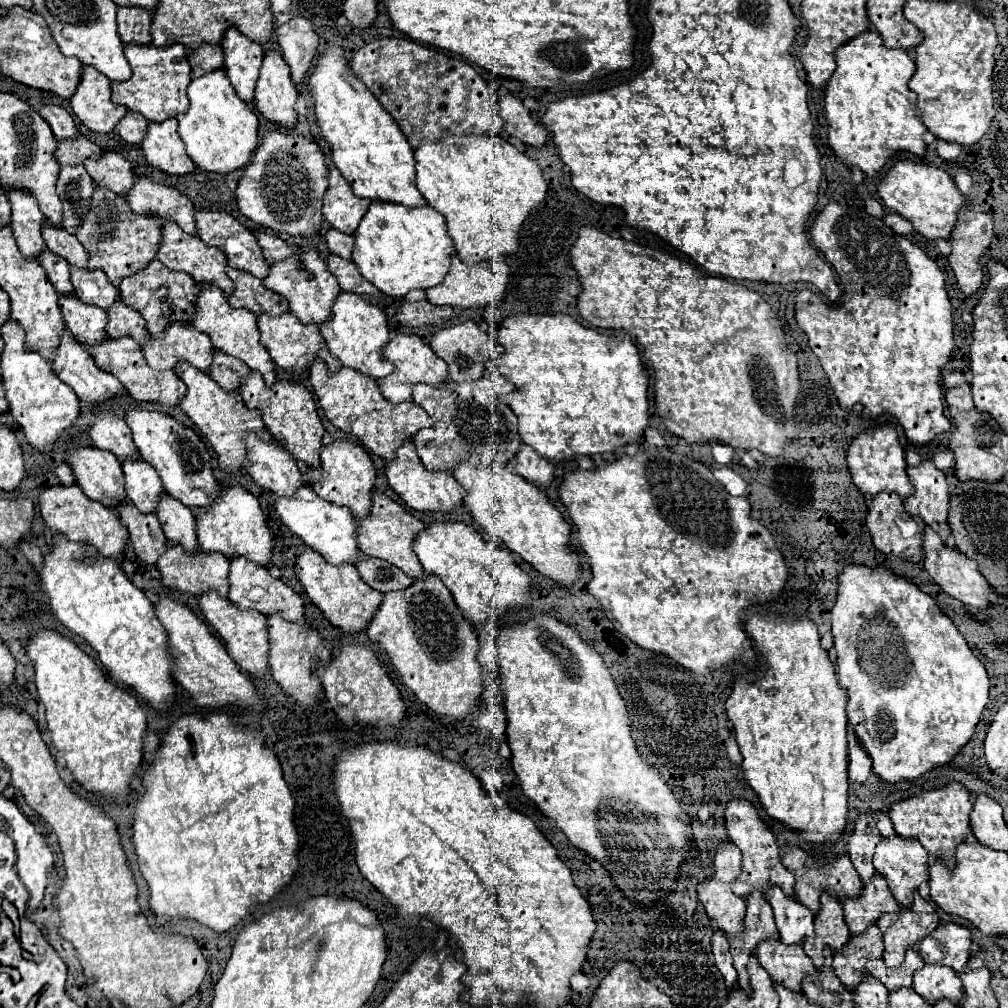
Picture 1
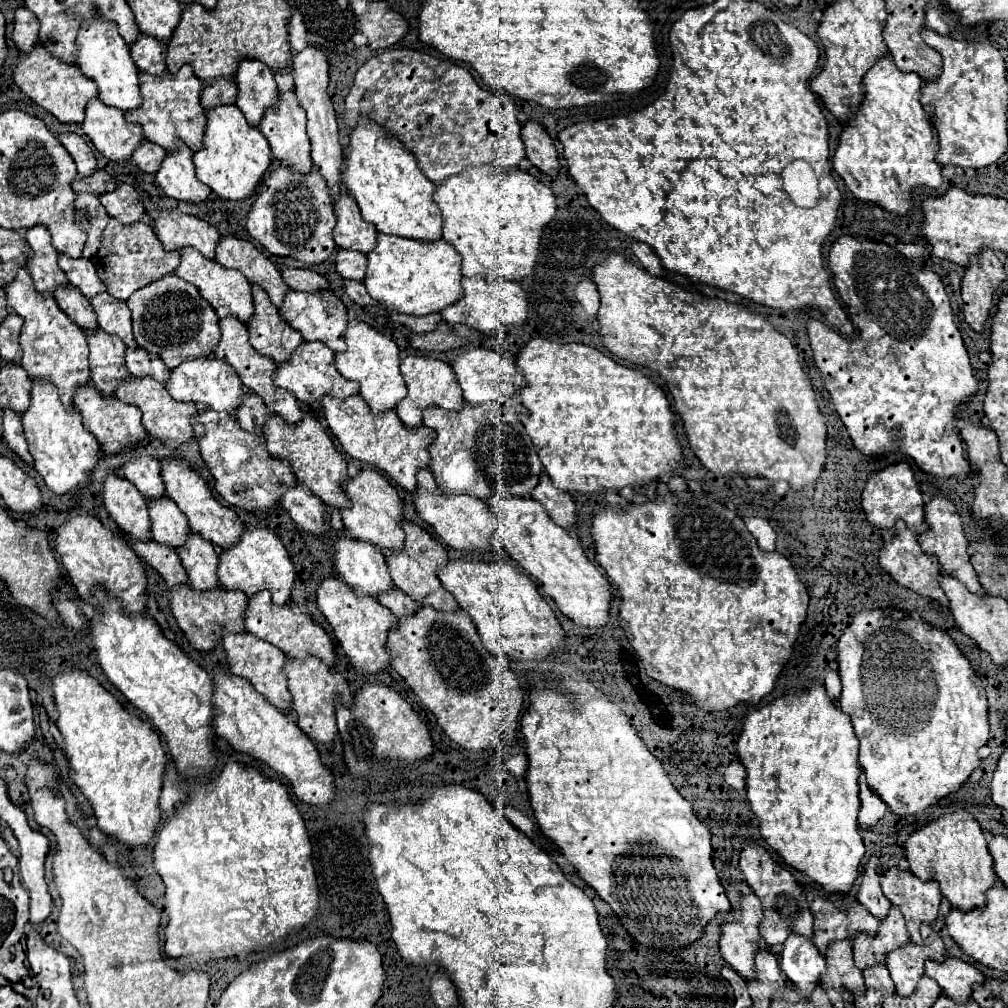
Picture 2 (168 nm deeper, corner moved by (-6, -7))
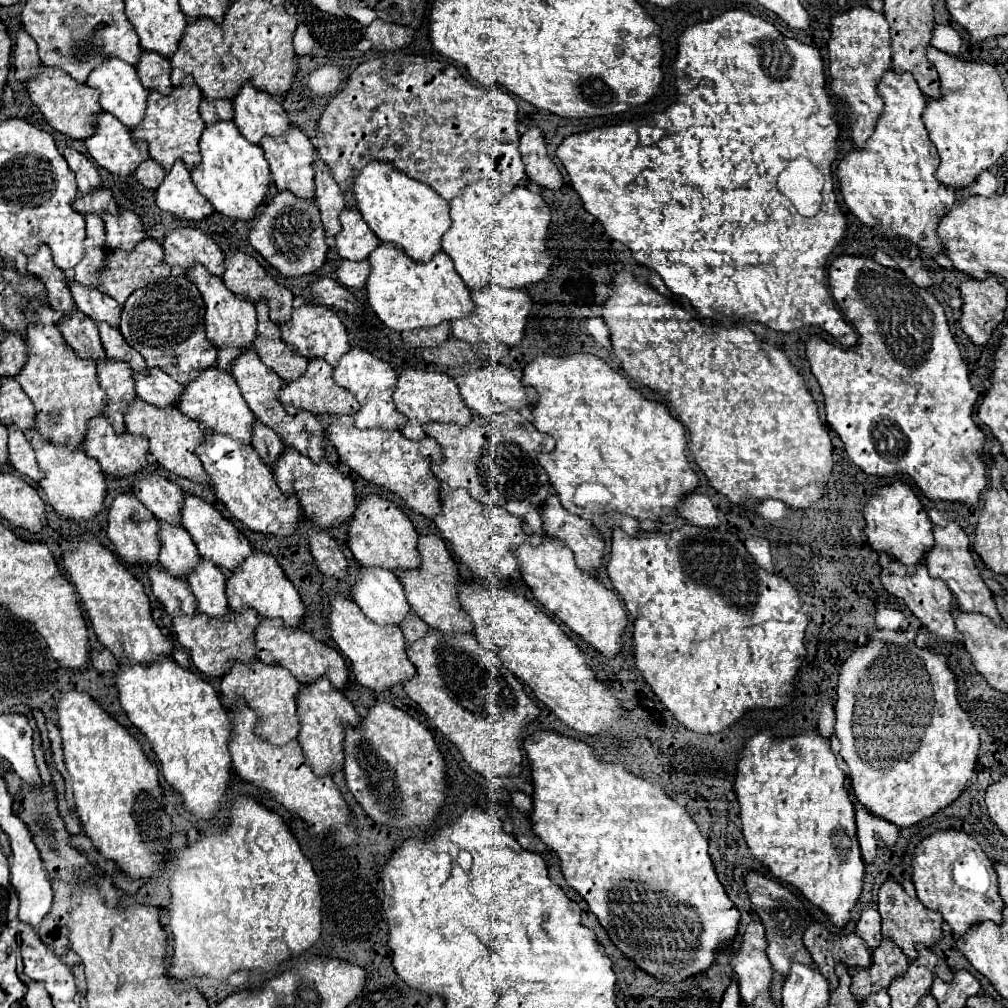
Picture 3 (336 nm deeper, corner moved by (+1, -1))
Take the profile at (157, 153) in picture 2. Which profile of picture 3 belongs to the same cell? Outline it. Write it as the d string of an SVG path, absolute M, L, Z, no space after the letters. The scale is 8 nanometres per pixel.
M145 159L137 171L135 171L135 177L147 187L147 189L155 189L157 183L161 183L161 177L165 177L165 169L155 161L155 159Z

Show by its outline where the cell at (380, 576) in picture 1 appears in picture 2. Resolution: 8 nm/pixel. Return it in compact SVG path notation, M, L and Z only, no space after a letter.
M392 589L390 593L386 593L386 595L380 595L378 597L378 601L384 605L384 607L388 607L388 609L392 609L392 613L398 617L398 619L406 619L406 617L412 617L414 615L414 611L416 609L420 609L408 595L404 595L400 589Z

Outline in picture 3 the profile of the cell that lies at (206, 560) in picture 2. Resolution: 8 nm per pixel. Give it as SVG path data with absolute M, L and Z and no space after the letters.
M199 559L197 569L187 577L187 583L199 603L201 613L209 617L223 617L229 611L225 597L225 575L211 559Z

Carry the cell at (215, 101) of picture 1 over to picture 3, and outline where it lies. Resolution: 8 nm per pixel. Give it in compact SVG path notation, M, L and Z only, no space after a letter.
M215 121L207 125L201 139L201 163L191 169L191 179L199 193L207 197L213 207L231 219L253 219L257 207L265 201L271 173L265 153L259 145L247 141L233 121Z

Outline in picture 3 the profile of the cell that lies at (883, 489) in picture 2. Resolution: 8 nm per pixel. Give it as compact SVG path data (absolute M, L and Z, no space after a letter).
M895 479L893 483L875 489L871 499L863 507L865 517L865 535L869 545L875 551L885 551L891 559L901 559L907 565L907 571L913 573L915 565L923 559L923 553L933 545L933 523L927 517L921 501L911 491L911 487L903 479Z

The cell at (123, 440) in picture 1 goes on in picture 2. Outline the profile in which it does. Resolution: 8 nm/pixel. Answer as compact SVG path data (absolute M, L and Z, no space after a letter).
M136 457L124 465L124 477L136 485L146 499L166 497L164 481L160 479L160 463L154 457Z

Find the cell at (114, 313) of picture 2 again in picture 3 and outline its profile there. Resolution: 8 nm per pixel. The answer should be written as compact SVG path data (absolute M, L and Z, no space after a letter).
M99 321L97 327L99 327L99 335L101 335L103 347L109 357L113 357L117 361L127 361L131 369L145 369L145 361L143 361L141 353L137 353L133 347L127 345L119 327L113 327L105 321Z

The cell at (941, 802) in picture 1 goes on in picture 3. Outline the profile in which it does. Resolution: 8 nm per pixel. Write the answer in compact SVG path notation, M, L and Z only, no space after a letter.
M939 829L917 845L913 853L913 885L919 901L927 909L939 911L955 935L963 935L965 929L979 921L1001 921L1005 905L999 897L995 865L981 845L959 829Z

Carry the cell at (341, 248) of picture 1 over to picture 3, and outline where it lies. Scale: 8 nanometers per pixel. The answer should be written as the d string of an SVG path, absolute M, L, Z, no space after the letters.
M341 259L337 263L337 277L345 287L361 289L365 285L365 277L369 275L369 261L347 261Z

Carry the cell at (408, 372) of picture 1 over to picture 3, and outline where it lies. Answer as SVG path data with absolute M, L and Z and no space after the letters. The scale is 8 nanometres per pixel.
M405 367L399 373L397 379L397 389L393 393L397 409L407 417L407 423L401 427L401 433L407 439L419 439L423 437L421 425L427 421L441 421L441 423L469 423L471 421L471 411L467 409L457 383L451 375L441 373L441 371L425 371L425 369L415 369L415 367Z

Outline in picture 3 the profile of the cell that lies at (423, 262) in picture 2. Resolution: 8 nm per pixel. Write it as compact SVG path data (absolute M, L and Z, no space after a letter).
M379 243L367 257L371 273L367 277L367 303L377 317L393 331L433 327L441 321L465 317L473 311L469 289L453 269L453 261L445 251L439 251L431 261L417 263L393 243Z

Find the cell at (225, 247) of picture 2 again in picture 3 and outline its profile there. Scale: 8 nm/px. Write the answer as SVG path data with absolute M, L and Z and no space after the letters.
M233 253L225 255L223 283L237 295L245 295L251 301L261 297L269 303L269 315L275 323L287 321L293 311L293 295L285 289L265 267L257 263L251 255Z

